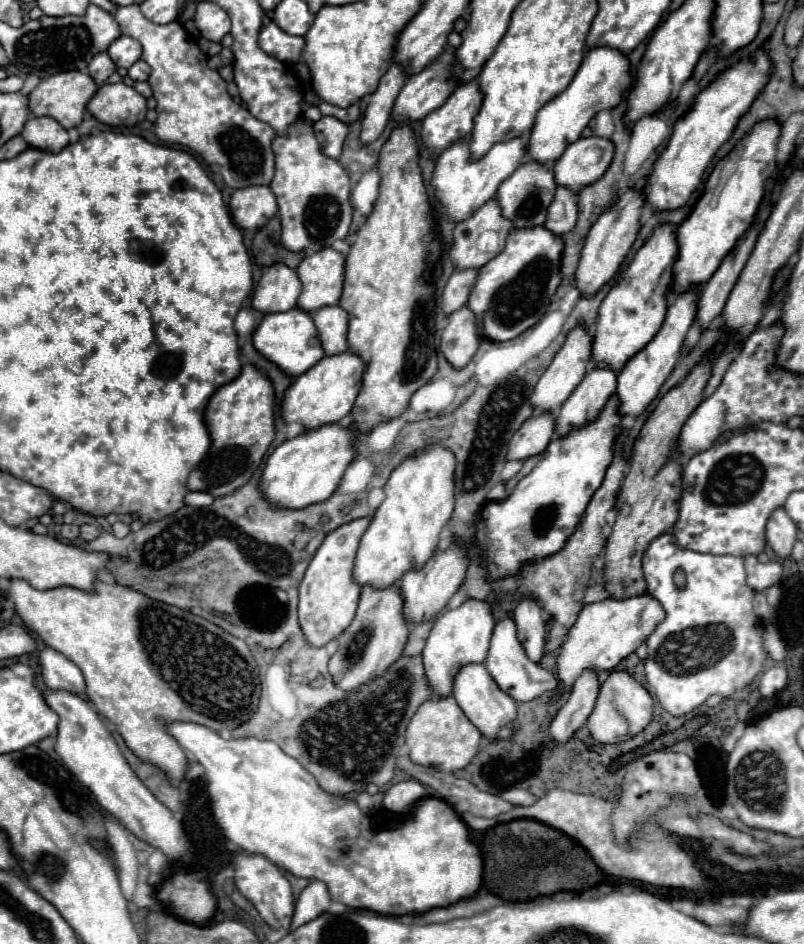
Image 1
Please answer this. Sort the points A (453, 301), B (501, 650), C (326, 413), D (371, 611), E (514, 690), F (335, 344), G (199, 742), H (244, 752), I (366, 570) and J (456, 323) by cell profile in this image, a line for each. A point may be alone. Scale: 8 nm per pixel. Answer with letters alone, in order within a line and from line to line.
A
B E
C
D
F
G H
I
J

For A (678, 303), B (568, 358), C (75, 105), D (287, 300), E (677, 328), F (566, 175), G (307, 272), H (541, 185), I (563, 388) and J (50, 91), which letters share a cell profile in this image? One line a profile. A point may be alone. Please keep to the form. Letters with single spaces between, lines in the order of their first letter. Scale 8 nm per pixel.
A E
B I
C J
D
F
G
H

